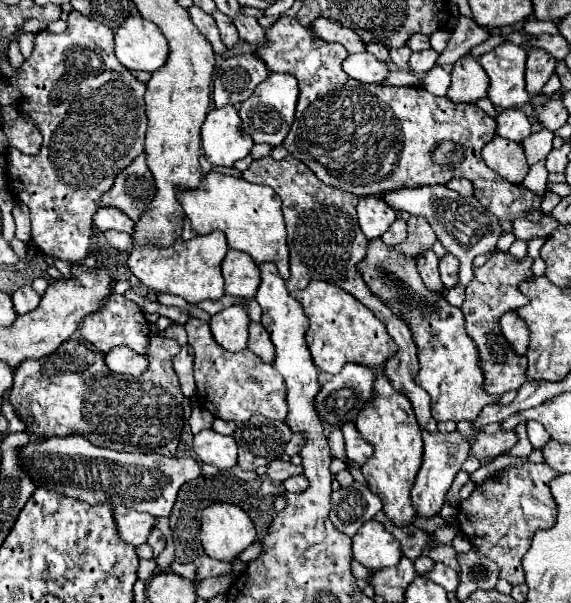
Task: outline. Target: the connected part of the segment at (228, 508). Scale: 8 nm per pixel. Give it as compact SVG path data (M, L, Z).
M214 502L204 508L200 540L208 556L216 560L234 560L254 538L254 522L236 504Z

